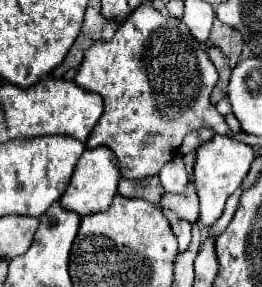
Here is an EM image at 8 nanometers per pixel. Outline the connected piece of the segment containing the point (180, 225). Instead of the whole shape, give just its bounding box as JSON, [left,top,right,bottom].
[163,210,191,252]

